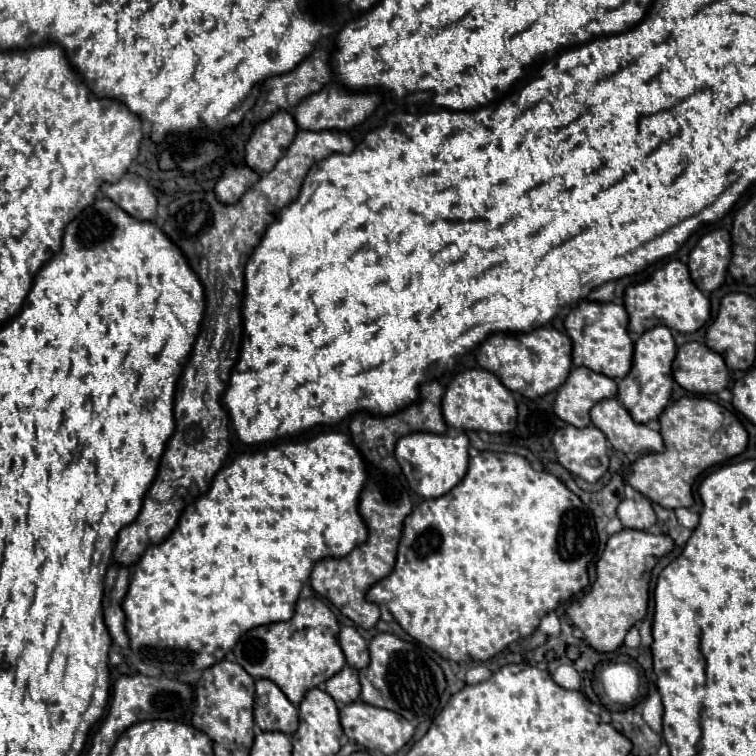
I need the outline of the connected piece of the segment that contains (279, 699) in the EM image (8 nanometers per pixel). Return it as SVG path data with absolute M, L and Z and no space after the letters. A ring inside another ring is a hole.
M256 679L254 721L262 731L294 733L298 729L298 709L270 679Z

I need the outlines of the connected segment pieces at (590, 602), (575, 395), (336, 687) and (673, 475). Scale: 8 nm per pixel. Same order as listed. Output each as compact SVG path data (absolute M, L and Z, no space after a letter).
M622 529L610 535L602 557L596 563L596 581L592 591L568 607L566 615L584 633L584 641L596 651L616 651L628 629L642 621L648 609L648 583L652 561L672 551L674 541L668 535L654 535L638 529Z
M574 367L564 385L558 387L554 413L574 427L590 425L588 411L602 399L616 395L616 381L586 367Z
M344 665L342 671L332 675L326 681L326 693L334 697L336 703L352 703L360 697L360 683L358 683L358 671L350 665Z
M680 397L662 411L658 421L666 451L640 455L628 467L626 483L632 485L650 501L666 509L690 507L694 503L692 499L694 479L708 467L740 455L748 443L748 433L738 421L738 417L732 411L724 409L722 405L702 397Z

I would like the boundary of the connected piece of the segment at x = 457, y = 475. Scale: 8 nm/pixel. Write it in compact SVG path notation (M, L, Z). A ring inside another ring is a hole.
M408 433L396 443L396 459L410 483L410 487L424 499L440 497L448 493L468 469L468 447L466 433L438 435L438 433Z

